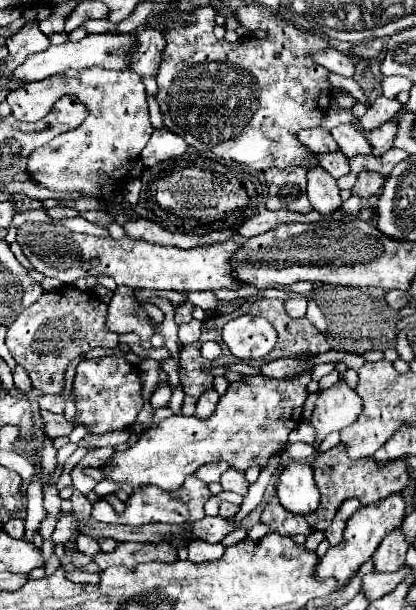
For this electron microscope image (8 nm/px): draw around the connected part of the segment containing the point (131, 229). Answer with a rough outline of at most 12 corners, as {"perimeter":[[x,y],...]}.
{"perimeter":[[148,220],[124,226],[130,238],[162,246],[208,246],[232,240],[238,232],[226,228],[204,236],[170,234]]}

